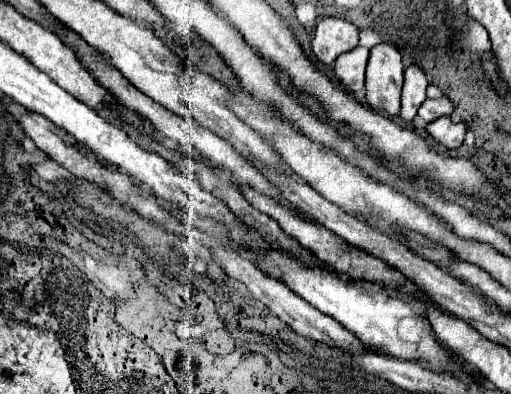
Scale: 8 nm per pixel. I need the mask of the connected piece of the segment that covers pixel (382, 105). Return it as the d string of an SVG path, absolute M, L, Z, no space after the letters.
M379 43L371 49L367 75L365 75L365 97L371 109L387 115L399 113L399 95L403 85L403 63L401 53L395 45Z

